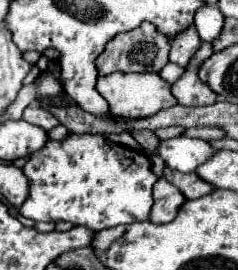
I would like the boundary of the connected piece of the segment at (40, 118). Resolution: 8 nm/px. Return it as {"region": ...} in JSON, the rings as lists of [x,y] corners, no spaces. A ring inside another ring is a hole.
{"region":[[[27,106],[27,110],[23,112],[23,120],[29,124],[35,124],[43,130],[51,130],[53,126],[57,126],[59,122],[55,120],[55,116],[47,110],[43,110],[41,106]]]}

